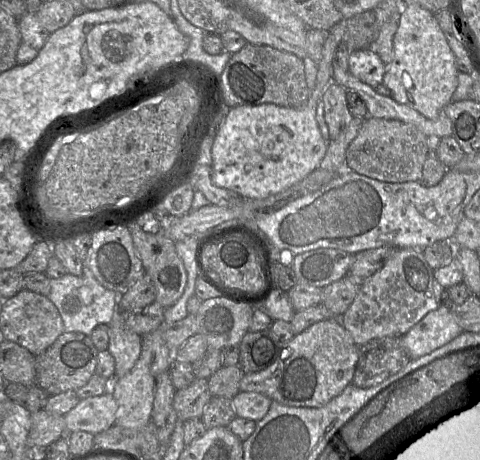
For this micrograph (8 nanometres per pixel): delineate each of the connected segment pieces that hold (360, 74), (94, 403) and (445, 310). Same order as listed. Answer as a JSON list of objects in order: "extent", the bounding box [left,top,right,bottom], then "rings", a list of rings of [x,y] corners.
[{"extent":[348,49,385,88],"rings":[[[370,49],[353,50],[348,58],[348,71],[363,83],[375,88],[382,84],[385,64]]]},{"extent":[64,386,117,435],"rings":[[[109,386],[109,391],[106,393],[100,396],[88,397],[80,400],[74,408],[64,415],[66,432],[86,431],[94,435],[98,434],[115,424],[116,411],[117,402],[110,392]]]},{"extent":[400,304,462,359],"rings":[[[440,304],[403,334],[400,340],[410,358],[415,359],[444,345],[462,332],[450,305]]]}]

